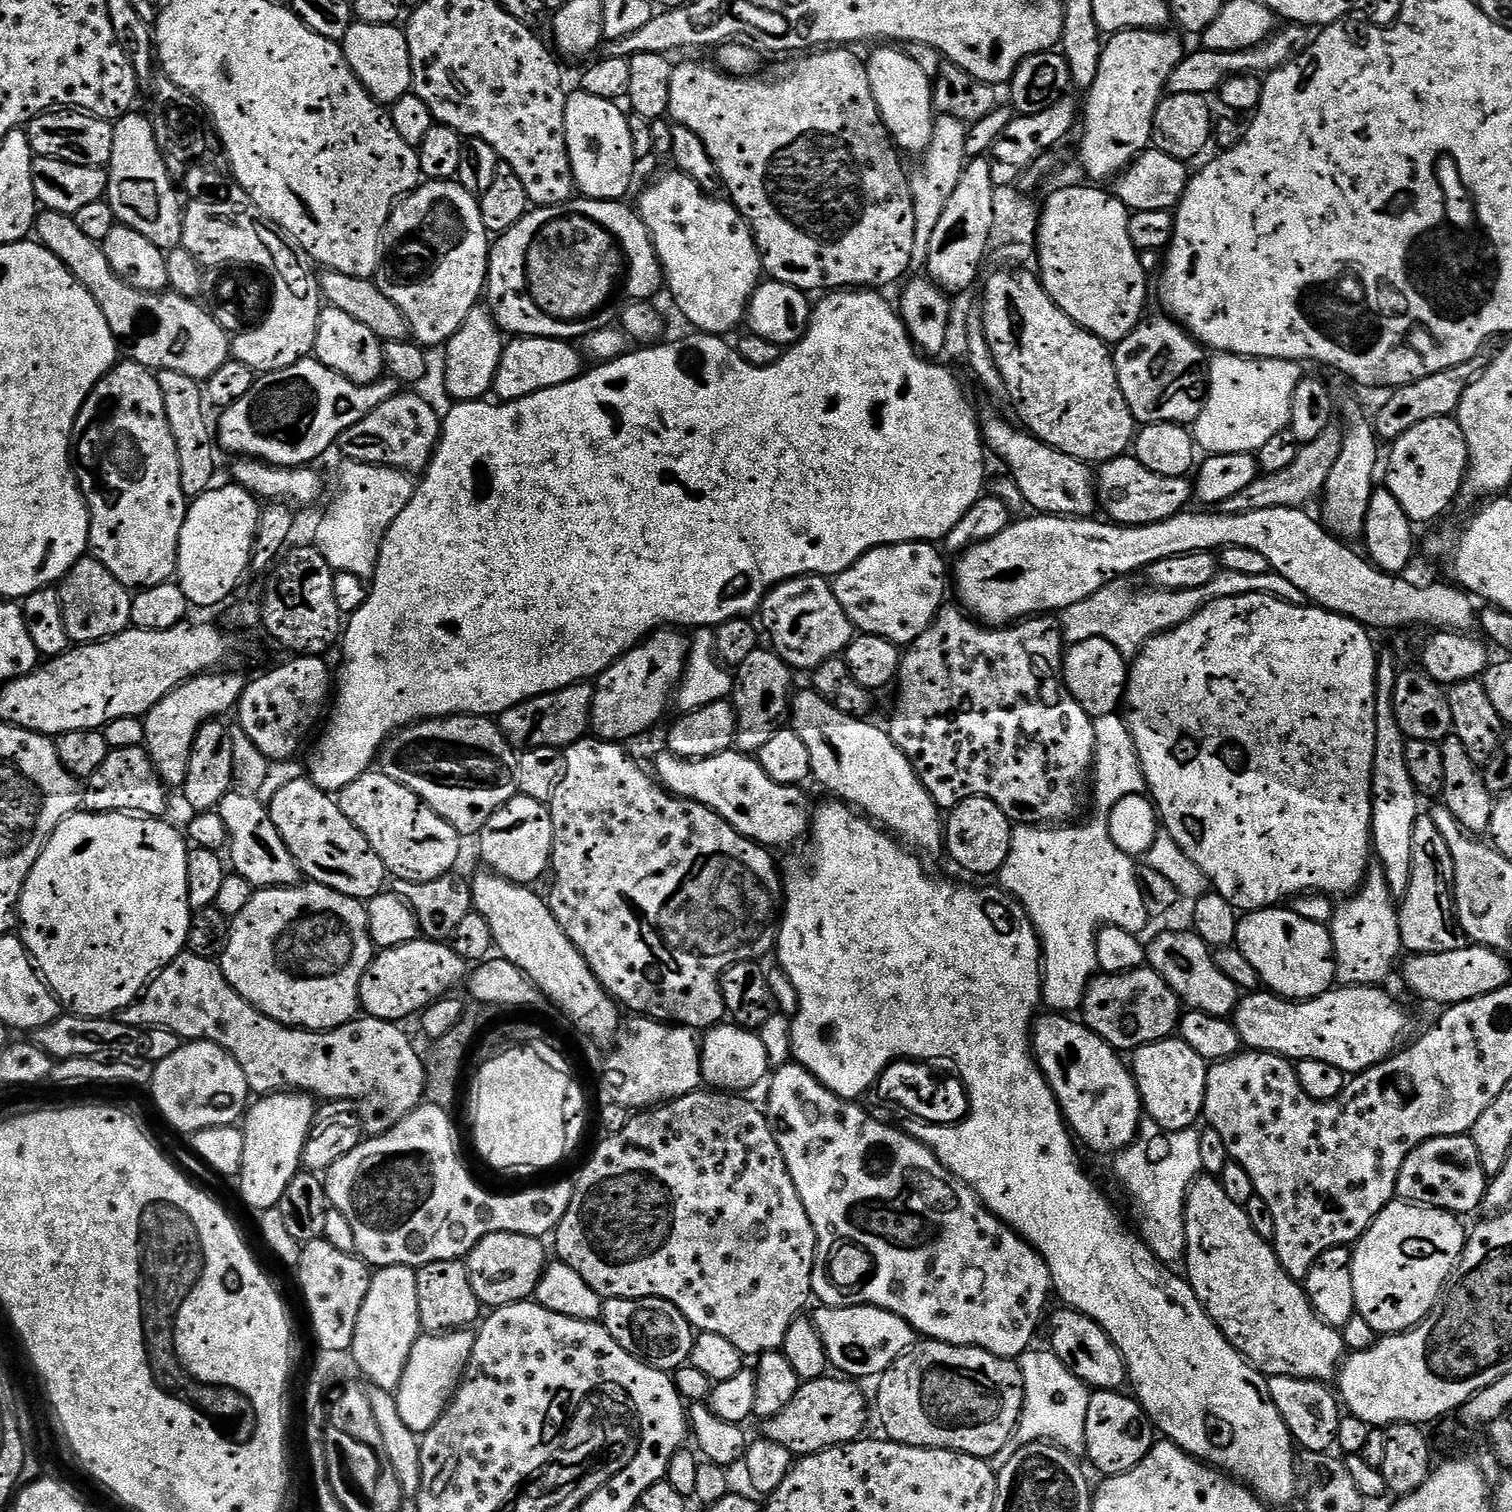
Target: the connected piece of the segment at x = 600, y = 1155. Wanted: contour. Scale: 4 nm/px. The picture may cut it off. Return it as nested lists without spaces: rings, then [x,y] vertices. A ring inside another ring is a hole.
[[[697,1090],[659,1106],[637,1111],[633,1115],[636,1117],[625,1128],[617,1127],[593,1150],[592,1161],[581,1170],[580,1177],[574,1180],[570,1206],[556,1228],[554,1239],[556,1252],[560,1255],[557,1256],[559,1263],[578,1270],[586,1286],[590,1286],[590,1290],[594,1290],[600,1297],[641,1300],[647,1296],[656,1296],[678,1306],[678,1310],[682,1310],[697,1333],[718,1334],[738,1346],[741,1356],[759,1358],[766,1352],[783,1349],[786,1330],[790,1330],[790,1326],[803,1313],[800,1311],[810,1301],[812,1271],[816,1261],[816,1235],[810,1214],[806,1214],[806,1206],[802,1206],[802,1198],[794,1186],[794,1178],[790,1178],[790,1170],[782,1158],[782,1150],[774,1138],[767,1115],[744,1099],[748,1098],[731,1092]]]

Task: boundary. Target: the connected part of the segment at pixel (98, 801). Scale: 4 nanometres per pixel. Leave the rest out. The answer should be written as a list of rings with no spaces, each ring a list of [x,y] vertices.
[[[143,747],[113,748],[109,751],[106,762],[102,762],[102,766],[98,766],[98,770],[94,770],[94,774],[87,777],[82,788],[82,804],[89,812],[127,812],[145,818],[160,818],[165,815],[164,811],[168,808],[168,795],[169,789],[160,780],[152,760]]]

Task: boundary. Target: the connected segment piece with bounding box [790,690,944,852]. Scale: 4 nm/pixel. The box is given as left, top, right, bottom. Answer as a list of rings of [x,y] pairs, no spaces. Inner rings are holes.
[[[811,690],[797,691],[790,701],[790,727],[806,742],[806,750],[810,750],[813,781],[817,780],[828,794],[859,810],[905,845],[913,844],[908,846],[924,852],[941,851],[944,842],[941,809],[922,786],[906,754],[894,746],[881,725],[879,728],[870,721],[842,714],[842,710],[830,706],[826,698]]]

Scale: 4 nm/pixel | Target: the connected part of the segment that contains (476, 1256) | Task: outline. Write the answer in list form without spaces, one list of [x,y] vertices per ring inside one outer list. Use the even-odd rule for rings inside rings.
[[[499,1232],[482,1238],[482,1242],[478,1242],[466,1257],[470,1286],[474,1286],[474,1294],[478,1294],[481,1305],[495,1310],[527,1301],[535,1293],[550,1260],[544,1253],[544,1243],[543,1239],[535,1236],[513,1232]]]

